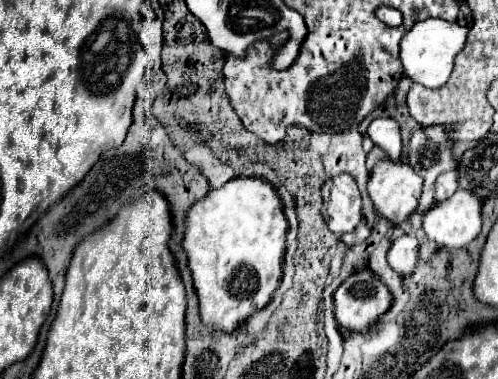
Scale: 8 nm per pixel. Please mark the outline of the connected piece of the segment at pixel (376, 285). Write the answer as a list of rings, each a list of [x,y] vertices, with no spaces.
[[[356,271],[352,273],[334,293],[334,315],[338,325],[348,333],[366,333],[388,309],[392,307],[392,295],[388,293],[386,285],[374,277],[370,271]]]

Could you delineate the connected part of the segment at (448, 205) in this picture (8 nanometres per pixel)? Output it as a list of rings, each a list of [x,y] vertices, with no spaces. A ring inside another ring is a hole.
[[[460,189],[444,203],[436,203],[424,217],[422,229],[438,247],[462,249],[472,243],[482,227],[482,201],[474,193]]]

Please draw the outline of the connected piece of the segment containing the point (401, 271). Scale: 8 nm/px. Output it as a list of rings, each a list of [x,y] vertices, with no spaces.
[[[414,235],[398,237],[388,251],[388,265],[400,275],[408,277],[418,263],[418,241]]]

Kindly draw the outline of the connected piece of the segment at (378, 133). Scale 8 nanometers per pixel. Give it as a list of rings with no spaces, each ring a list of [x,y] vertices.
[[[374,119],[368,127],[368,137],[376,147],[380,147],[390,161],[400,161],[402,155],[402,139],[400,129],[394,119]]]

